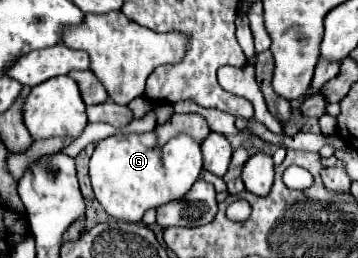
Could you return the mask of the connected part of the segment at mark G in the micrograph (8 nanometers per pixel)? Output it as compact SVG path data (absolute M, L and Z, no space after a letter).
M154 131L150 133L118 133L102 139L90 159L90 179L96 199L108 215L122 221L140 221L146 209L156 209L176 201L188 193L202 171L200 143L180 133L166 145L158 145Z

